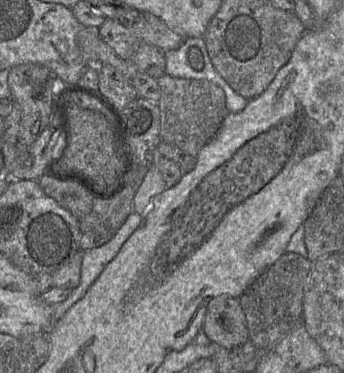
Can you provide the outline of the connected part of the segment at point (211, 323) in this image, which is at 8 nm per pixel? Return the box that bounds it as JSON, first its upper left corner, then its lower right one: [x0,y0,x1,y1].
[202,296,249,349]

